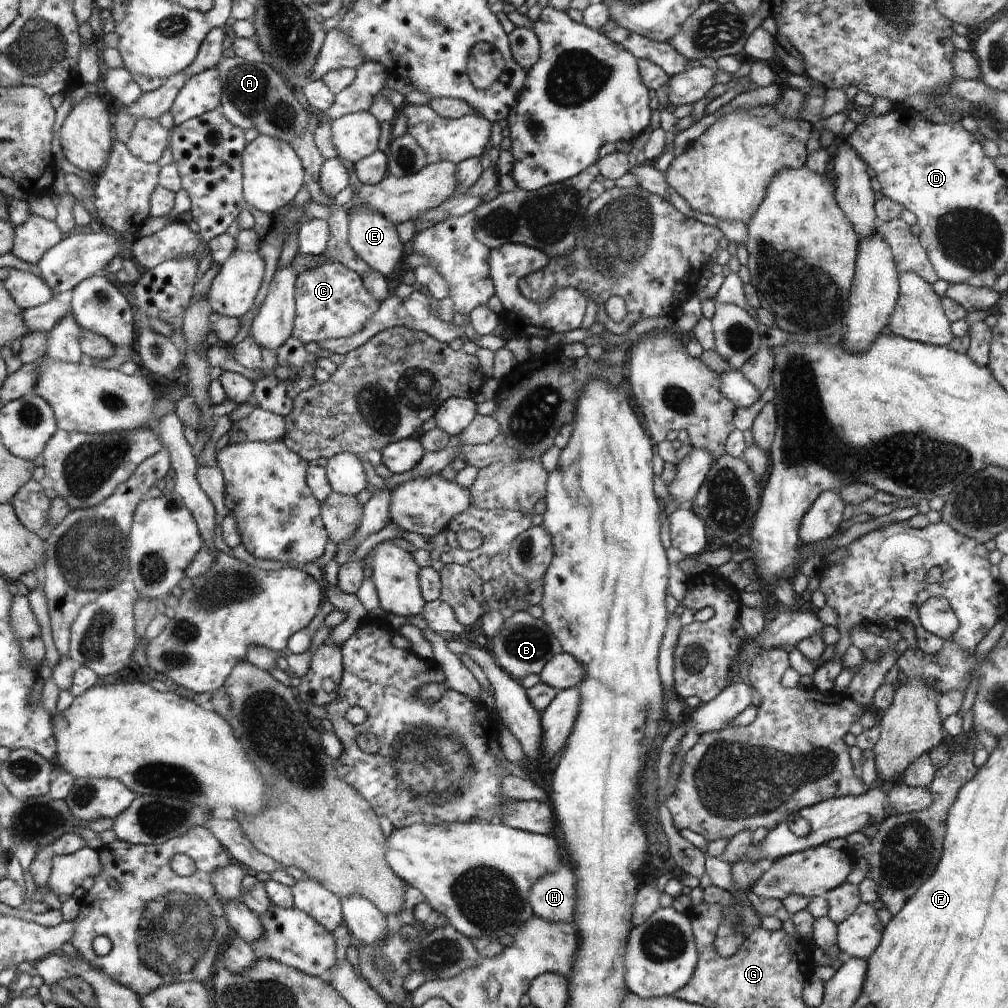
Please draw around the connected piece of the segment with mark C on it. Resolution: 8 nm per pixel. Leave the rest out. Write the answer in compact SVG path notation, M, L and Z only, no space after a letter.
M334 261L308 269L299 274L296 282L296 308L294 337L305 345L308 342L325 341L338 337L351 337L371 323L372 317L382 306L381 302L366 290L362 277L343 264Z

